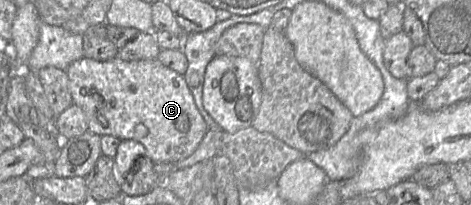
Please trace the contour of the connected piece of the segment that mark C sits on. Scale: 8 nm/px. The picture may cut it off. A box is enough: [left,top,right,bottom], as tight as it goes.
[66,57,208,164]

